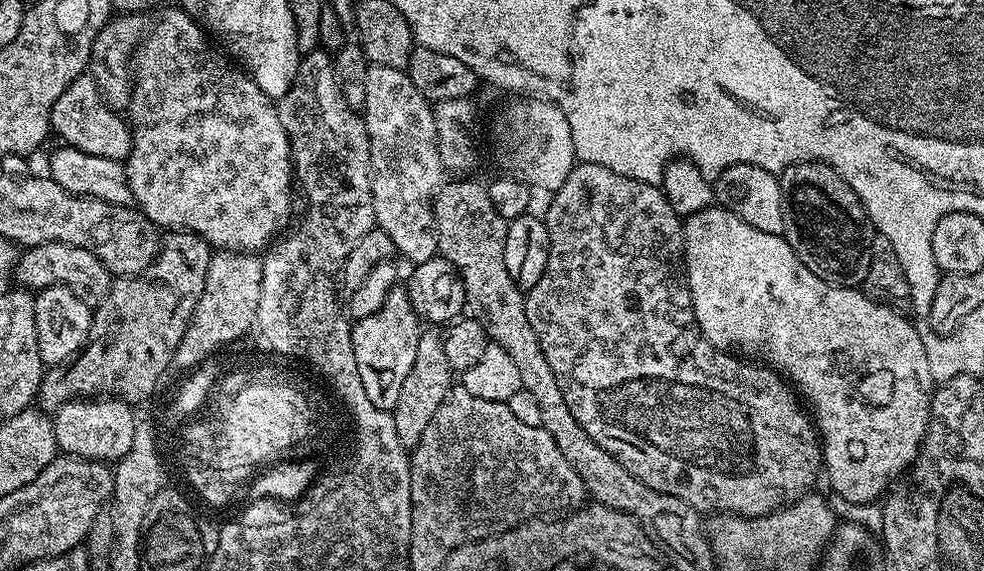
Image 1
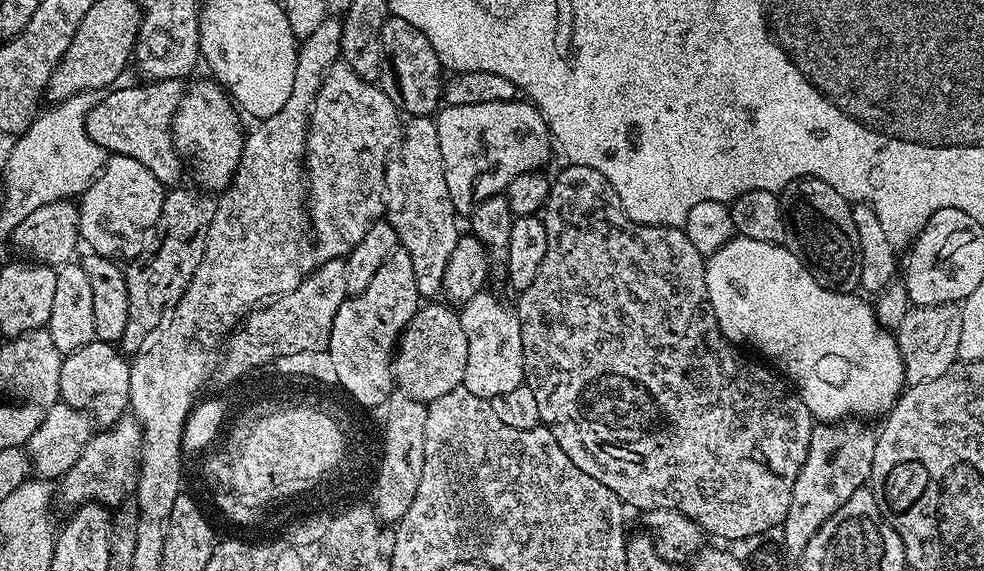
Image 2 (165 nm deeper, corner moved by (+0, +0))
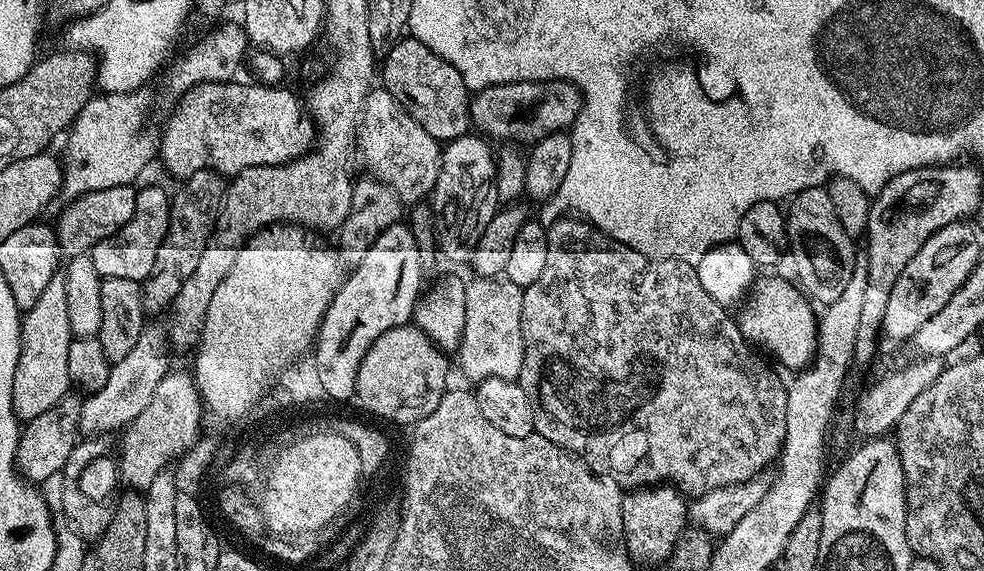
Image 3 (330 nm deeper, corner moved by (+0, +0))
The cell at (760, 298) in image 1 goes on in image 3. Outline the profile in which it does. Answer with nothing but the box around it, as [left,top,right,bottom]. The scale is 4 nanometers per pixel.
[738,276,818,370]

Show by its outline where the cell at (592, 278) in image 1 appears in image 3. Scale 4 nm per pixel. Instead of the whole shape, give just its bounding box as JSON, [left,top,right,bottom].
[518,218,788,498]

